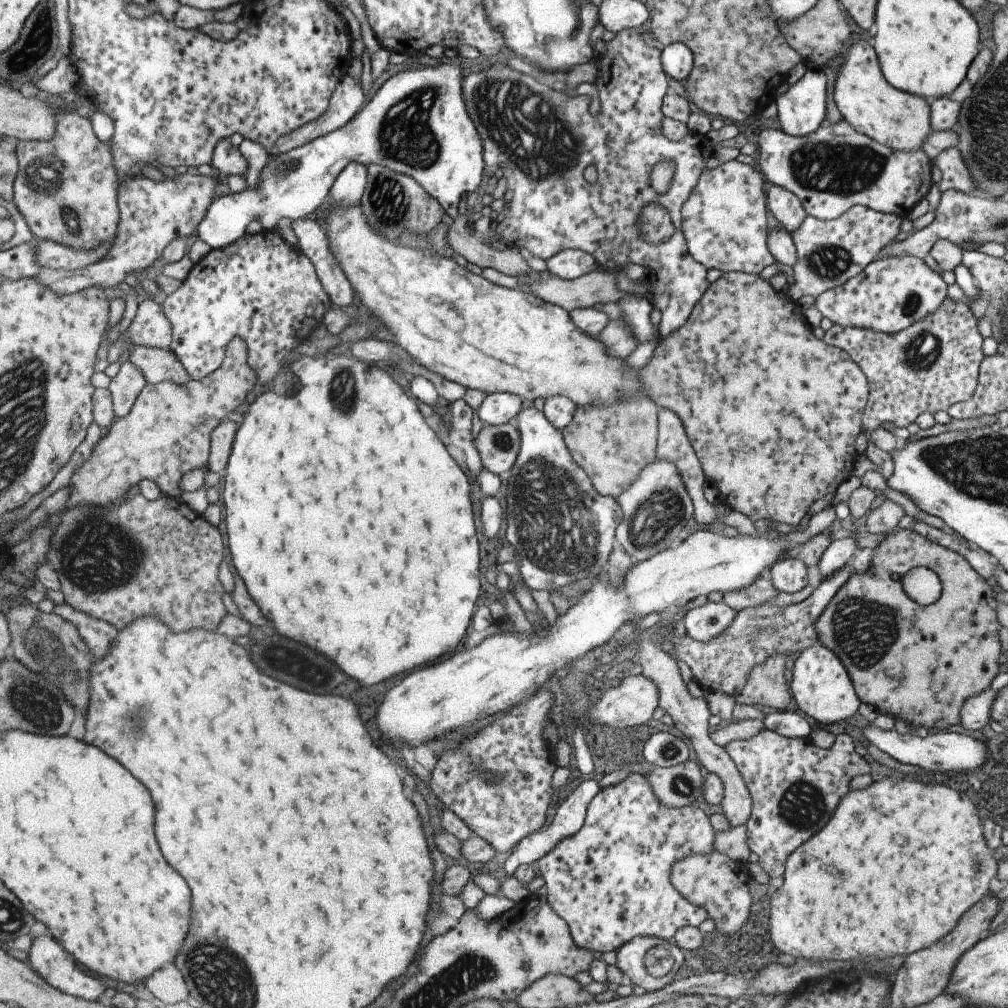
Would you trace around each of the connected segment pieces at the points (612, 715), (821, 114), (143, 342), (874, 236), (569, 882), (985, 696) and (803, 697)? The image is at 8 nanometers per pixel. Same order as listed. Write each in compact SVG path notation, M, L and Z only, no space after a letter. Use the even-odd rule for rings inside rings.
M641 675L627 676L619 680L617 686L609 686L599 694L599 700L589 708L589 714L597 716L591 720L607 727L635 727L650 720L658 707L655 684Z
M808 67L805 74L795 84L789 86L789 90L777 95L777 98L774 99L777 110L775 125L789 136L811 134L813 130L817 130L822 123L825 123L825 94L827 94L825 74Z
M152 297L138 305L136 315L125 329L123 337L117 338L109 350L109 362L117 362L121 354L132 346L170 349L173 343L173 330L163 306Z
M861 204L851 206L843 216L829 221L807 215L790 236L797 260L791 268L793 284L789 284L786 296L795 302L801 296L817 297L821 292L856 276L897 236L901 220L895 214L881 214Z
M627 774L618 784L601 788L589 802L581 828L563 838L537 860L537 870L545 883L548 906L567 924L575 946L589 952L615 951L635 936L656 937L670 941L683 926L698 927L707 919L705 910L687 902L669 882L671 864L714 850L713 830L708 816L698 804L663 806L647 786L641 774Z
M996 686L990 687L967 700L963 700L963 706L959 708L959 726L968 730L979 730L990 723L989 708L997 694Z
M817 642L797 654L789 663L793 671L791 684L788 685L789 691L792 690L793 700L803 714L824 725L841 722L855 714L860 704L859 698L841 660L835 656L833 650Z

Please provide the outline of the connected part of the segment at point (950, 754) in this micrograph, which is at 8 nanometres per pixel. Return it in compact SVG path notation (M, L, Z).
M872 723L862 728L861 731L870 745L885 752L893 760L901 764L914 765L925 772L973 772L981 768L987 760L985 742L974 740L971 736L963 734L952 734L939 730L935 734L928 733L924 738L920 738L911 734L901 735L894 729L884 731L873 726Z

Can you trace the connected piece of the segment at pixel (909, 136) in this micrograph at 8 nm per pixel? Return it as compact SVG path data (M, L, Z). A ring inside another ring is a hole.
M858 40L846 46L833 82L833 101L843 120L858 134L887 148L915 152L931 134L928 101L896 90L883 78L877 56L867 42Z

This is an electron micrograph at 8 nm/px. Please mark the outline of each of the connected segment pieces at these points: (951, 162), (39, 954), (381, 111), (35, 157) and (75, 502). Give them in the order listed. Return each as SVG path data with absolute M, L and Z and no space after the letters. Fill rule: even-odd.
M956 147L942 150L931 161L931 165L935 166L941 174L938 186L941 194L949 189L962 191L964 194L977 194L975 184L970 178Z
M34 936L28 962L51 987L90 1001L96 1001L105 992L105 982L83 972L73 956L69 956L55 938Z
M442 59L437 66L423 66L398 72L388 79L373 95L366 106L343 129L331 132L313 140L310 144L295 148L287 153L273 157L261 170L261 184L257 190L251 190L247 185L242 192L229 193L217 198L209 210L207 218L201 222L198 237L213 249L227 248L245 238L245 230L251 222L263 220L265 228L277 227L281 220L298 220L315 212L323 202L327 201L329 190L345 170L347 164L357 162L363 166L381 164L395 172L413 178L430 195L450 219L458 218L458 204L462 196L477 190L485 172L483 171L482 144L471 124L463 104L461 94L461 68L455 63Z
M65 108L59 114L57 128L59 130L55 132L55 138L49 142L19 141L20 168L14 184L14 202L36 238L89 252L107 240L115 240L118 235L120 182L113 162L113 152L108 142L101 142L97 138L89 116L81 118L77 112Z
M235 336L227 346L225 364L215 373L200 380L191 379L191 382L177 384L177 382L148 383L133 410L128 416L121 417L111 426L109 433L99 440L88 461L77 466L70 481L71 495L66 504L66 510L73 506L97 506L109 508L111 504L121 504L127 492L138 486L141 480L157 482L161 493L169 494L174 498L183 499L185 494L181 488L181 480L187 472L195 468L205 468L209 464L209 450L212 446L212 435L215 428L229 418L229 414L237 410L257 386L257 372L248 364L249 346L241 336Z

